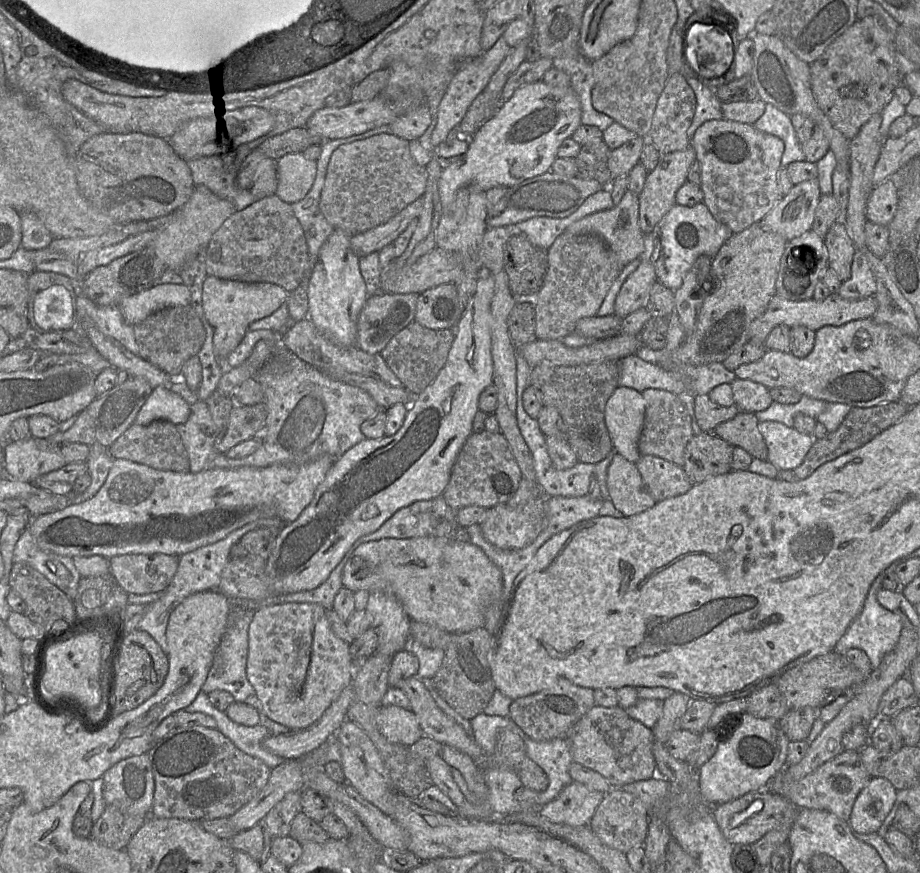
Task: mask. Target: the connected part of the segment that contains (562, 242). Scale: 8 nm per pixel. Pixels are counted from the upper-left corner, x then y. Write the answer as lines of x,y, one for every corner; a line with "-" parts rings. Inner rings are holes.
566,230
548,248
547,259
547,272
534,307
535,337
563,339
575,330
580,319
596,316
623,267
600,237
591,234
575,235

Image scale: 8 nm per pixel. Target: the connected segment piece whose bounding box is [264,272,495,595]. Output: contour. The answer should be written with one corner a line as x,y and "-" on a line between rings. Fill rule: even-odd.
481,272
476,290
454,328
455,338
447,361
435,380
408,405
401,428
393,436
364,439
337,458
313,498
296,520
284,524
270,549
265,565
268,587
274,595
314,589
325,582
354,542
370,534
396,511
413,502
441,496
449,483
456,458
472,434
472,423
479,411
480,394
493,384
490,305
494,295
493,275

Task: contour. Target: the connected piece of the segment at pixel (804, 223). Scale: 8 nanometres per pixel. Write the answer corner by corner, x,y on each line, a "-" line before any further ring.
817,178
793,185
759,223
791,241
811,230
821,195

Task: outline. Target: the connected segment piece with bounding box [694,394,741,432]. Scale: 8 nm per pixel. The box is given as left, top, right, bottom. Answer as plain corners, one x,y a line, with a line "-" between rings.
707,394
695,395
695,417
703,432
713,432
718,424
732,419
740,411
735,404
724,407
711,401

